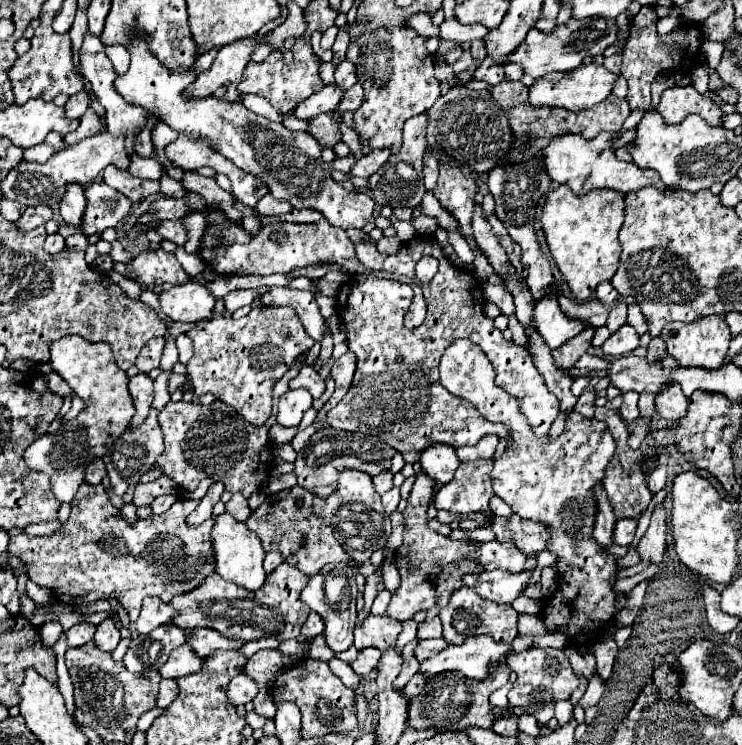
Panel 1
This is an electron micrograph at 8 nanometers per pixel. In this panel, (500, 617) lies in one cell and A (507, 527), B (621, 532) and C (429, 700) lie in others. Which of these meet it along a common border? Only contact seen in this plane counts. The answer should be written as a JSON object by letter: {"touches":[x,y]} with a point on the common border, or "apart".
{"A":"apart","B":"apart","C":"apart"}

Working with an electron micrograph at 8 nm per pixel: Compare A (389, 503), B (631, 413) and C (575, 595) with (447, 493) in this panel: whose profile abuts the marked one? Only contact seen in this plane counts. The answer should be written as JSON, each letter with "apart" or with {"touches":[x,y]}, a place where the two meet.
{"A":"apart","B":"apart","C":{"touches":[491,479]}}

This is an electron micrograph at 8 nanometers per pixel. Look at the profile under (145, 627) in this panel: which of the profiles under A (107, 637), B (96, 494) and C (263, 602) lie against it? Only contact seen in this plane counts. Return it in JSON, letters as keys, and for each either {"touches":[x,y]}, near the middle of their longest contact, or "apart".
{"A":"apart","B":{"touches":[147,597]},"C":{"touches":[175,610]}}

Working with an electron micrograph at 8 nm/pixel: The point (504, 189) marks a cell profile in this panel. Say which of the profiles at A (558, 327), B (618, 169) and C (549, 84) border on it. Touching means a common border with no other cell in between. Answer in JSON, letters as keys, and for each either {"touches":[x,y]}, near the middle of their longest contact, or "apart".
{"A":{"touches":[546,293]},"B":{"touches":[569,134]},"C":{"touches":[563,107]}}

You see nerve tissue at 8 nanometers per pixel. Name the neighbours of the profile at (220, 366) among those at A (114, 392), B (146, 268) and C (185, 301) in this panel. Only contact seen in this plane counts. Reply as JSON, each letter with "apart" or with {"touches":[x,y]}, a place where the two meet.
{"A":"apart","B":"apart","C":{"touches":[205,319]}}

